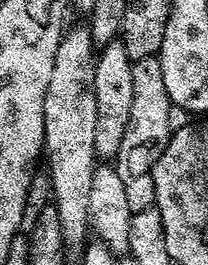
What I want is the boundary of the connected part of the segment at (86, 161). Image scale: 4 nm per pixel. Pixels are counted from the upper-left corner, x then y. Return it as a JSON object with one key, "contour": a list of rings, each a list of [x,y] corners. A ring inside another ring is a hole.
{"contour":[[[85,23],[75,28],[67,27],[62,34],[62,41],[56,50],[56,62],[52,62],[52,75],[48,81],[48,94],[44,94],[44,164],[50,173],[50,191],[52,206],[57,209],[60,218],[62,242],[67,249],[85,245],[91,231],[88,214],[88,197],[92,187],[92,174],[96,157],[96,94],[94,93],[94,62],[96,45],[89,27]]]}

